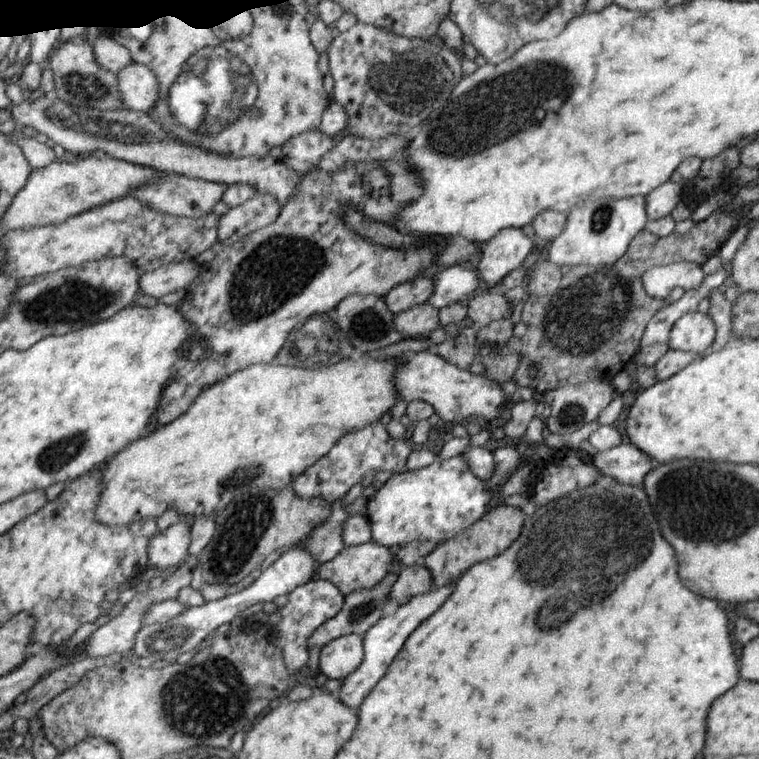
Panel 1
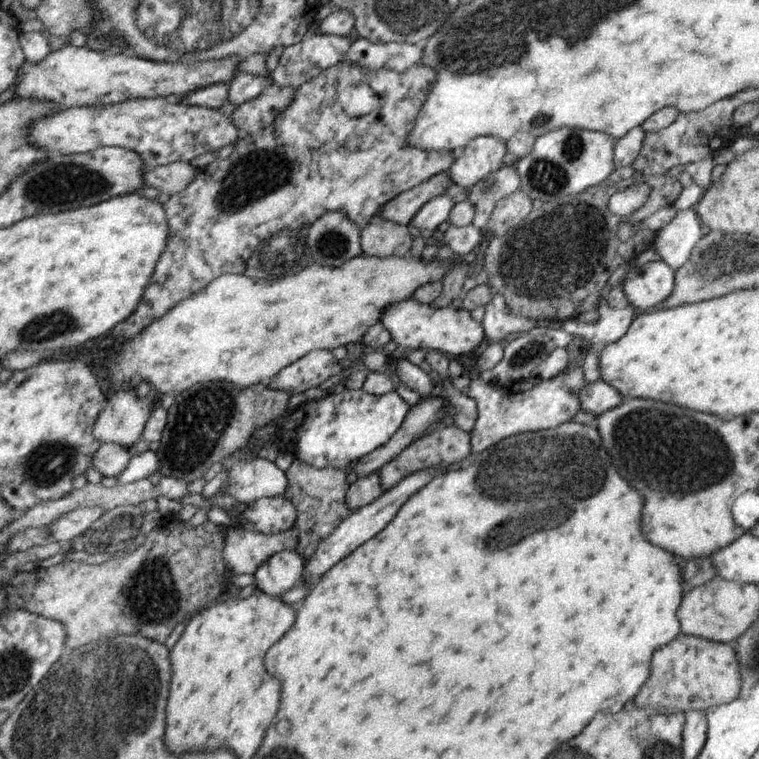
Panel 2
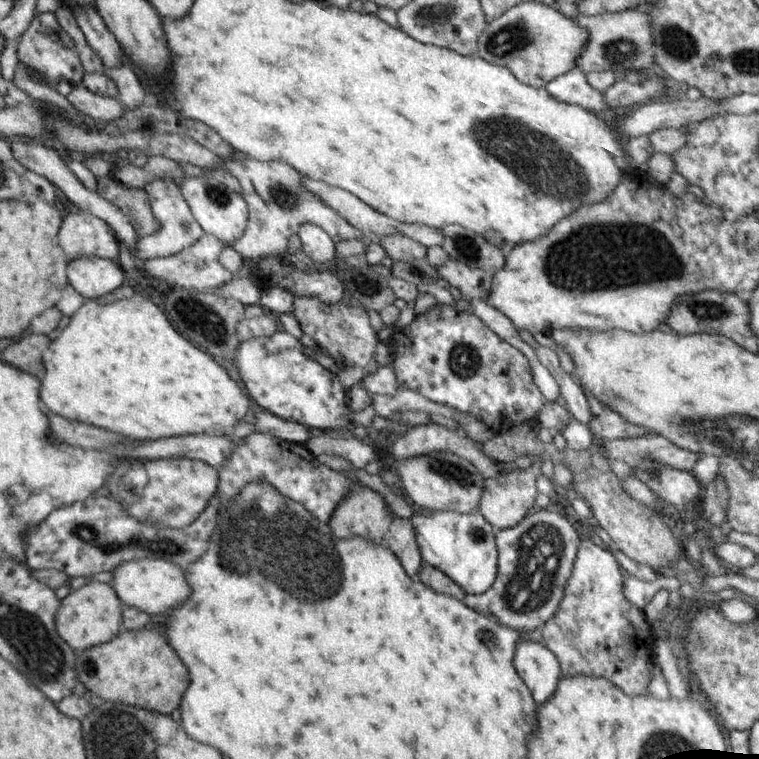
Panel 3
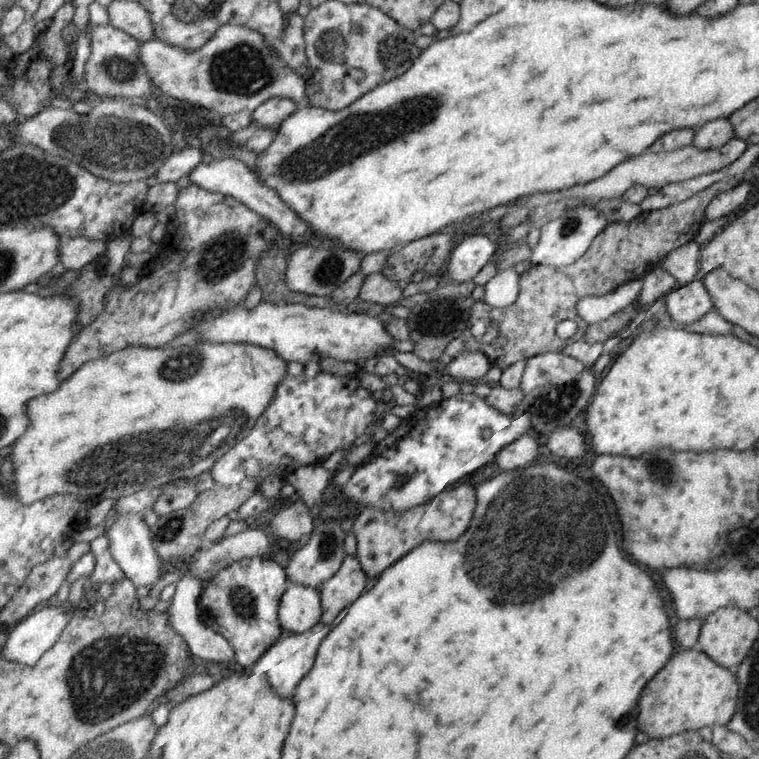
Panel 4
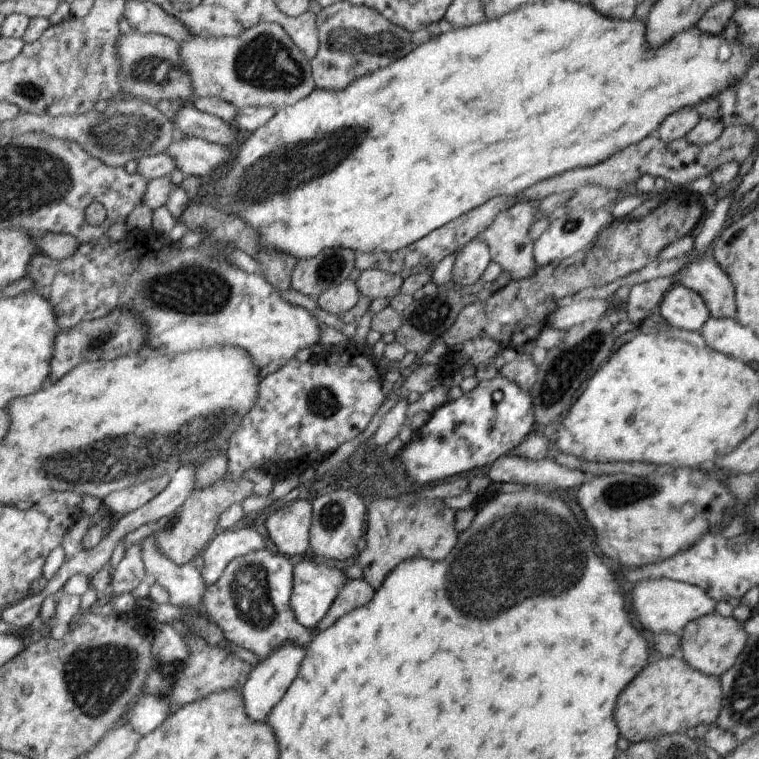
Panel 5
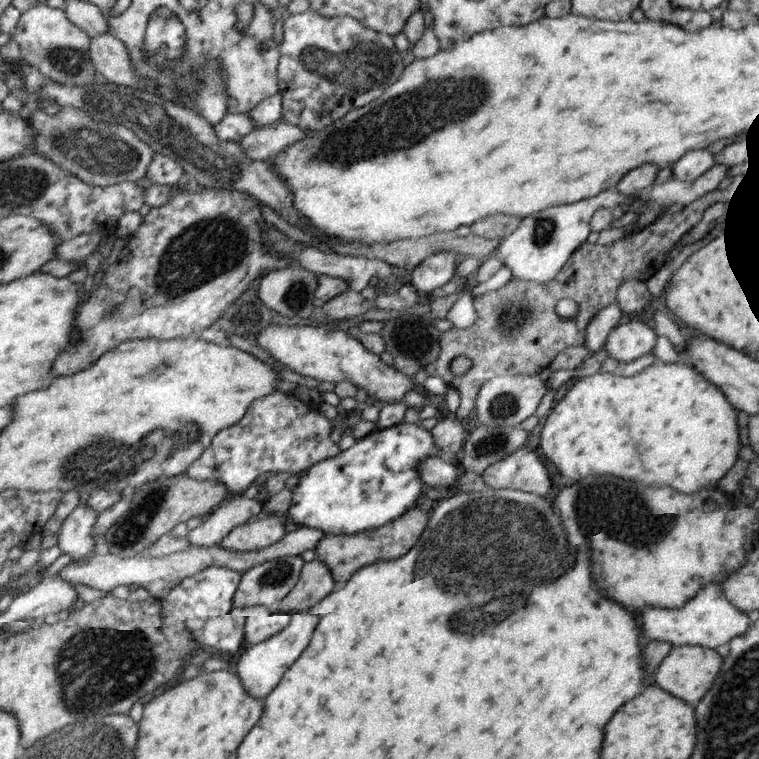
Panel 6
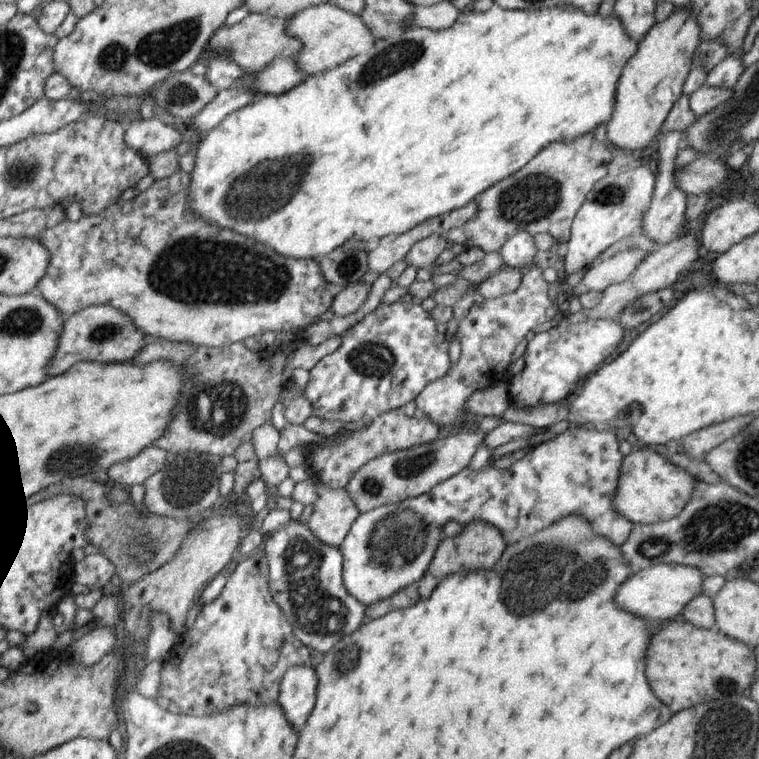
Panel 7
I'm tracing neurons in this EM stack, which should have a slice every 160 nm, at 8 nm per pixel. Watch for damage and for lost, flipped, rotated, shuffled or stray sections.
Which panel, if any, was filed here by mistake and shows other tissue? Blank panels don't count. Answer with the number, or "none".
none

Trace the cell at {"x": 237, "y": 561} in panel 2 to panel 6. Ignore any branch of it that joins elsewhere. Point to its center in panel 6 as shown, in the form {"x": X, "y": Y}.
{"x": 267, "y": 584}

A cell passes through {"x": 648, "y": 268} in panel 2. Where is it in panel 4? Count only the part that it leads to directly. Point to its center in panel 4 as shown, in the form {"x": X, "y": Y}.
{"x": 688, "y": 303}

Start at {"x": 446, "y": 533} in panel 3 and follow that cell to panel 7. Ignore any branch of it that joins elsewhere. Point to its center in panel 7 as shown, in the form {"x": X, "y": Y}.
{"x": 577, "y": 472}

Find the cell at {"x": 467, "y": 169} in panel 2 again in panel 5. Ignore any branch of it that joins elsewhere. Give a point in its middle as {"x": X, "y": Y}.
{"x": 468, "y": 264}

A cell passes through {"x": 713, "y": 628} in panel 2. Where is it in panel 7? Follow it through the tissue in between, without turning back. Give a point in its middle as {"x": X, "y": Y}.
{"x": 742, "y": 610}

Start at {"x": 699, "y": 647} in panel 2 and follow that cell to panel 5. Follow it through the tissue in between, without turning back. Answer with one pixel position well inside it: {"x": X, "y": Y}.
{"x": 669, "y": 697}

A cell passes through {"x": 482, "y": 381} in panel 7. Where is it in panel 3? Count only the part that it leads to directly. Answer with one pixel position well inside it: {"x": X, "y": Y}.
{"x": 343, "y": 330}

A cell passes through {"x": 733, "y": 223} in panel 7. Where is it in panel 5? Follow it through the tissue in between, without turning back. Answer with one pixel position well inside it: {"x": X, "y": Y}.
{"x": 709, "y": 279}

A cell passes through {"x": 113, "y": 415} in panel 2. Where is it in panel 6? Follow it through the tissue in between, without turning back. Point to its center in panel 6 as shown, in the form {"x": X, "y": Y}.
{"x": 76, "y": 538}

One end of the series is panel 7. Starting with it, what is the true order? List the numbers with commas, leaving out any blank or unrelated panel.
7, 3, 5, 4, 6, 1, 2

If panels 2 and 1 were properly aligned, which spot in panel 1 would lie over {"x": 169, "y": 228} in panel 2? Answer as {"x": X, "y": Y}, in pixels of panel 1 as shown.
{"x": 200, "y": 329}

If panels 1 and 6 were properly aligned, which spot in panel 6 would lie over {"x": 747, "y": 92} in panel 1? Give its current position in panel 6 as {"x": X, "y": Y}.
{"x": 698, "y": 110}

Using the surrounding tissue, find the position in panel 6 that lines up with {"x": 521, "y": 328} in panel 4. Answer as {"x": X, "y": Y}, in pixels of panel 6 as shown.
{"x": 483, "y": 348}

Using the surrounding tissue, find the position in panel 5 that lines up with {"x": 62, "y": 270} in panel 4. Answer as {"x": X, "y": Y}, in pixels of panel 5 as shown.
{"x": 69, "y": 264}

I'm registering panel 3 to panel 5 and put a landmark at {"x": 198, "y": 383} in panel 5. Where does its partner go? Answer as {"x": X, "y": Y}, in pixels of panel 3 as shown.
{"x": 587, "y": 349}

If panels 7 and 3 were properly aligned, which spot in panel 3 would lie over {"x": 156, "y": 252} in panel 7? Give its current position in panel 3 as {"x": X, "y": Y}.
{"x": 673, "y": 236}

